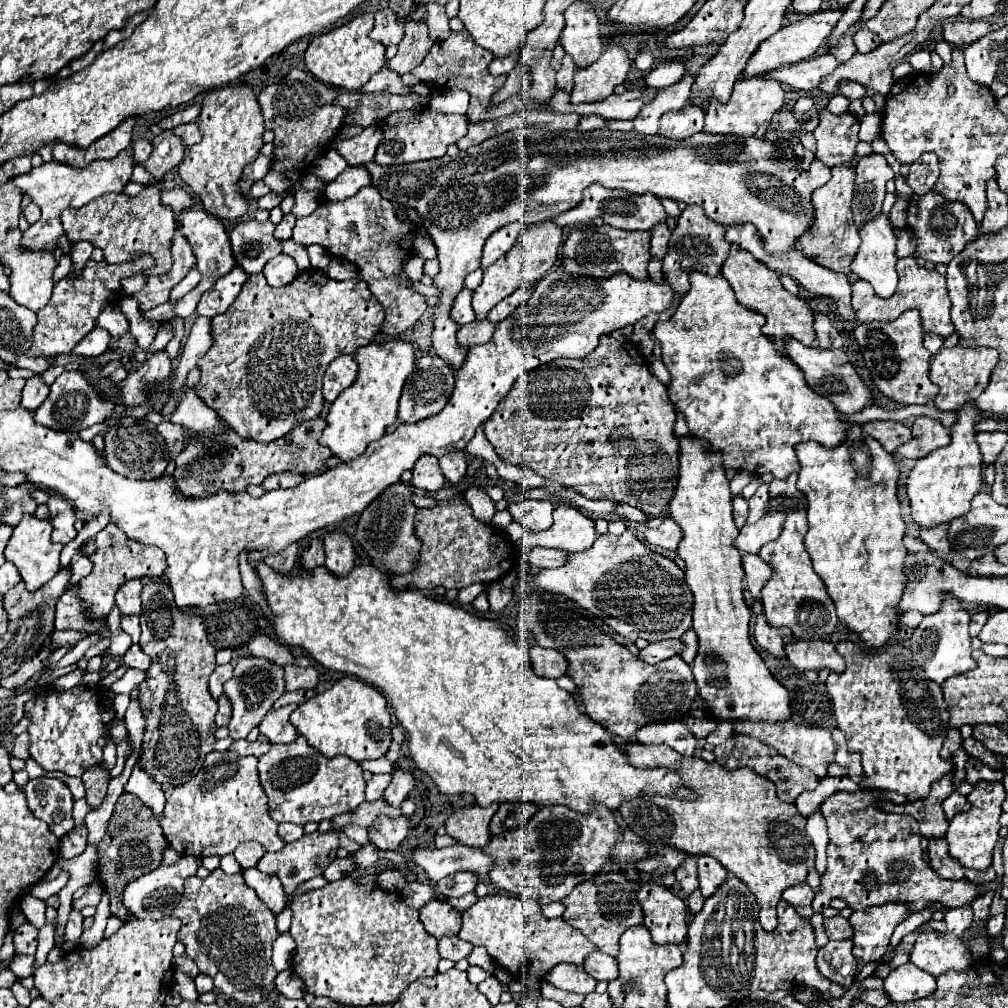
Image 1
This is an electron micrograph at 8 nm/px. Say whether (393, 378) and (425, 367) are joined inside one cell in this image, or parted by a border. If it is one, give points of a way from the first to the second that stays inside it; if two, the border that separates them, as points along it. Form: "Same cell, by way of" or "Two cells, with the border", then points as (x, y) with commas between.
Two cells, with the border (387, 434), (386, 429), (396, 422), (402, 389), (408, 375), (411, 375), (412, 371), (416, 369), (415, 360), (418, 355)

